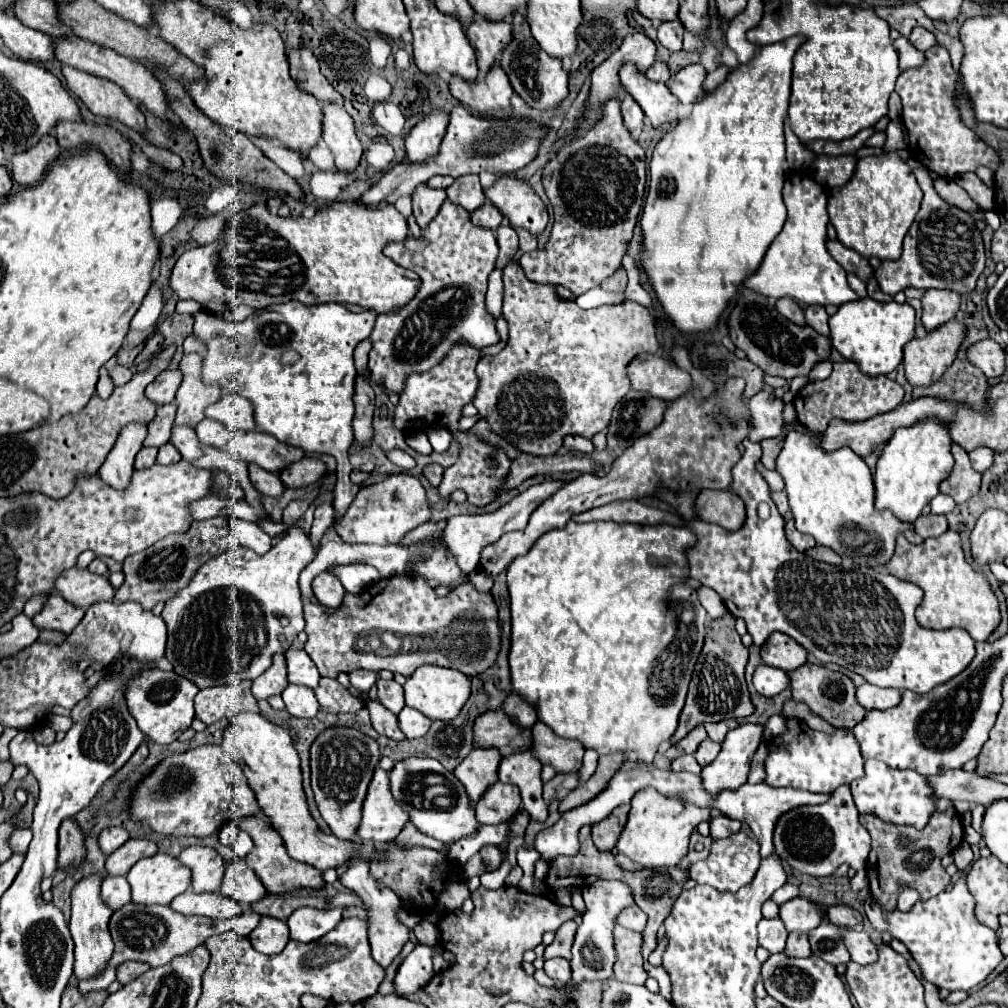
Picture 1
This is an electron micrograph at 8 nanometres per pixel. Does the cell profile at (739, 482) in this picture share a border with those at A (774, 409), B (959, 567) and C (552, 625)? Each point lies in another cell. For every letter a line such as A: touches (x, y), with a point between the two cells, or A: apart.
A: touches (752, 440)
B: touches (920, 602)
C: touches (650, 524)

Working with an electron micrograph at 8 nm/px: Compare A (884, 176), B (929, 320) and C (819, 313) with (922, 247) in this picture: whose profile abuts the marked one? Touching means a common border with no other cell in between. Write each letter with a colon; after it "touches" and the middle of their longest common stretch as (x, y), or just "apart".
A: touches (913, 220)
B: touches (945, 288)
C: apart

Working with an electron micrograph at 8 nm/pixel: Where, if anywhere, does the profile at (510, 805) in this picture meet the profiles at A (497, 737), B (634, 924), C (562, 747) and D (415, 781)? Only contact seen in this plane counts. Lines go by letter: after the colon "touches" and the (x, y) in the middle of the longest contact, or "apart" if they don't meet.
A: apart
B: apart
C: apart
D: touches (474, 814)

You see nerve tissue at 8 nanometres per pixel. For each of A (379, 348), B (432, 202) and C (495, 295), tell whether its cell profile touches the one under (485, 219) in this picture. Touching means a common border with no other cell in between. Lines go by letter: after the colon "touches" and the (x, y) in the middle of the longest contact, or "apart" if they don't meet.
A: touches (479, 226)
B: apart
C: apart

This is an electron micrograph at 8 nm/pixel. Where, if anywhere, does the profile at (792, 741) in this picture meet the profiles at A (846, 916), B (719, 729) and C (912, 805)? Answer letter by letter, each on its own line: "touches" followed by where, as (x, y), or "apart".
A: apart
B: apart
C: touches (860, 776)

